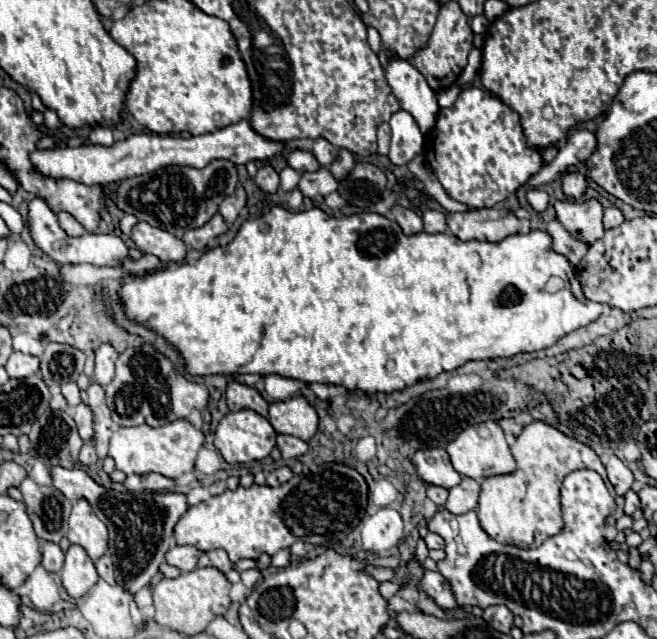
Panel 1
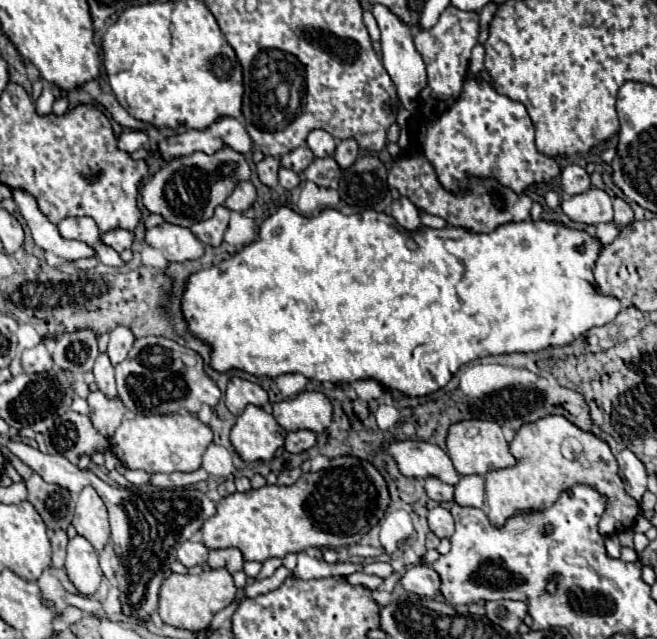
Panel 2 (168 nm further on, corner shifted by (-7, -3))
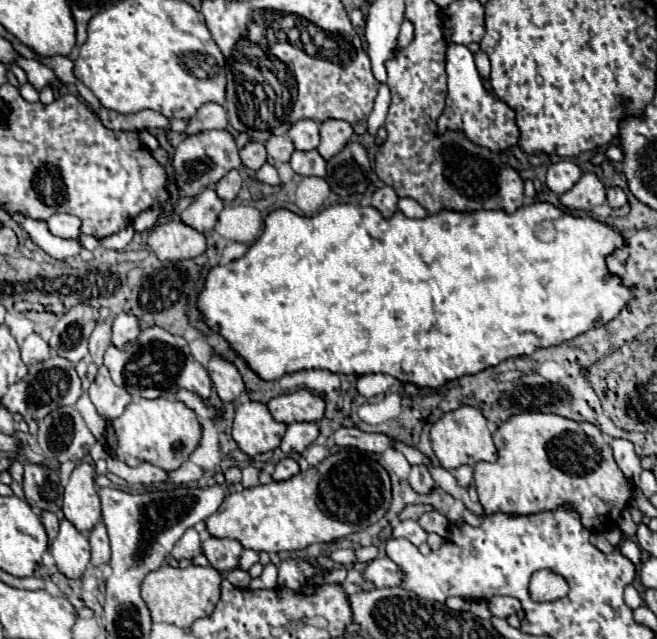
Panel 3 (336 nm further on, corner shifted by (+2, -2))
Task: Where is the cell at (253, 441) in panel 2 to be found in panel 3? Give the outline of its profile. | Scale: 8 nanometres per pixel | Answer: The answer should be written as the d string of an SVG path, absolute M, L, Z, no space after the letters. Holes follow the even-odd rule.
M247 401L243 405L235 405L231 433L237 447L249 457L277 449L285 429L287 425L277 423L263 403Z

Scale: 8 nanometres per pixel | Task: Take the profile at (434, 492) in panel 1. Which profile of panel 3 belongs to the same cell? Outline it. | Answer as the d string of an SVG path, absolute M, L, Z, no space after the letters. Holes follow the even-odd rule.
M413 465L411 467L411 475L409 475L409 485L413 487L413 491L417 491L421 495L427 495L429 491L433 491L435 481L429 475L429 471L427 471L425 465Z

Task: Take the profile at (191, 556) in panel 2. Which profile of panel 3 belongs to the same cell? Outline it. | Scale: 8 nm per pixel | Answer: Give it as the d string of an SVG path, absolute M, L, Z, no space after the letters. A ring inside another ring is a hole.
M189 529L183 533L183 537L175 543L171 555L177 559L177 561L183 561L183 559L193 559L197 555L201 555L201 543L199 543L199 535L195 529Z

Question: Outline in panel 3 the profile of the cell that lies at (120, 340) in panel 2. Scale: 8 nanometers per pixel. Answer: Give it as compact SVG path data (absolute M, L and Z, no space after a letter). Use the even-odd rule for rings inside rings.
M115 315L113 319L113 325L111 325L111 343L121 349L125 343L137 339L139 335L139 323L137 323L137 317L133 315Z

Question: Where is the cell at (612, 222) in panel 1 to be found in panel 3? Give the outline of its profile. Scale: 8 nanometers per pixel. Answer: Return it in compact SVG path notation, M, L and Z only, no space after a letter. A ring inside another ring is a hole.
M611 187L611 189L607 189L607 203L609 203L613 209L623 207L623 205L627 203L627 197L625 197L623 189L619 189L619 187Z

